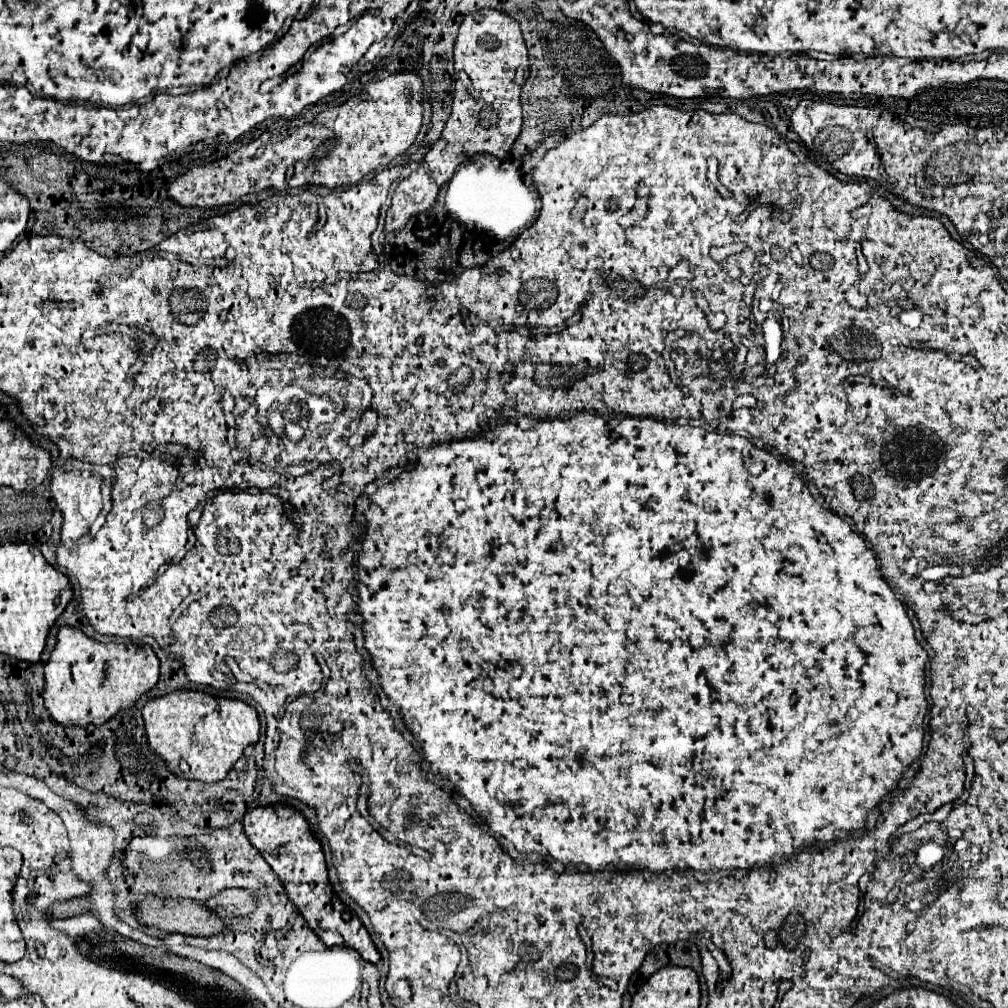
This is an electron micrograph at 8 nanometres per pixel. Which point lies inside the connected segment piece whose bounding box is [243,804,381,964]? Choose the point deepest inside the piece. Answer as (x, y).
(282, 836)

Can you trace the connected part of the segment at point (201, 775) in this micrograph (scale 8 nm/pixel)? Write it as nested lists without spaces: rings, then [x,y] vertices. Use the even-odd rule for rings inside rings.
[[[177,690],[147,702],[143,720],[151,750],[167,762],[175,776],[209,784],[223,780],[243,750],[259,740],[261,732],[255,708],[241,700],[213,698],[197,690]]]

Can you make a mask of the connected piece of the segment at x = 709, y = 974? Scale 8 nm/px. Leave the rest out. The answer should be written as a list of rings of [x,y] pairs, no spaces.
[[[703,944],[703,948],[699,948],[699,950],[701,950],[701,958],[703,958],[703,976],[705,976],[707,984],[717,986],[717,984],[719,984],[719,970],[717,970],[717,964],[715,964],[715,960],[713,960],[713,956],[711,956],[711,952],[707,950],[705,944]]]

